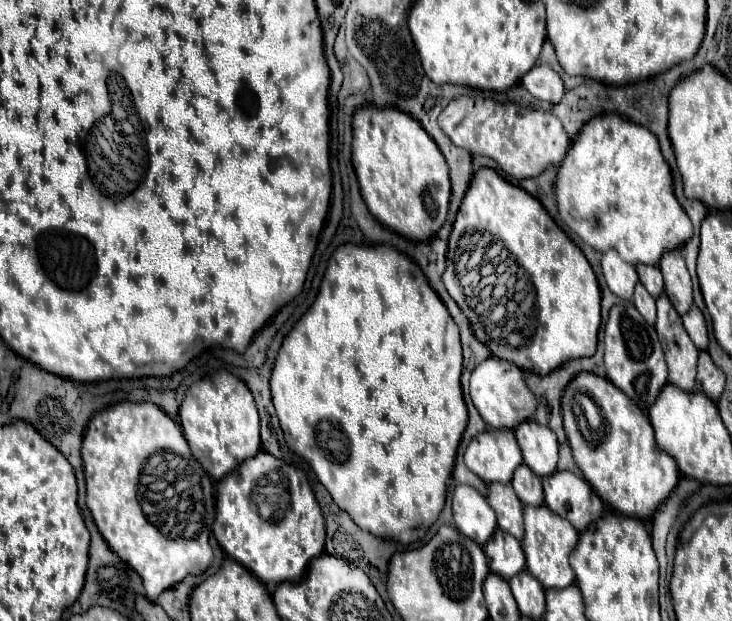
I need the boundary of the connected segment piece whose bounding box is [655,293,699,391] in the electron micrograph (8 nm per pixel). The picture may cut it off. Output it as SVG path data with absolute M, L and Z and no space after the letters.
M663 293L657 297L657 323L659 341L663 345L665 361L669 365L669 383L683 391L695 389L695 367L699 349L689 339L679 313L673 309L669 297Z

